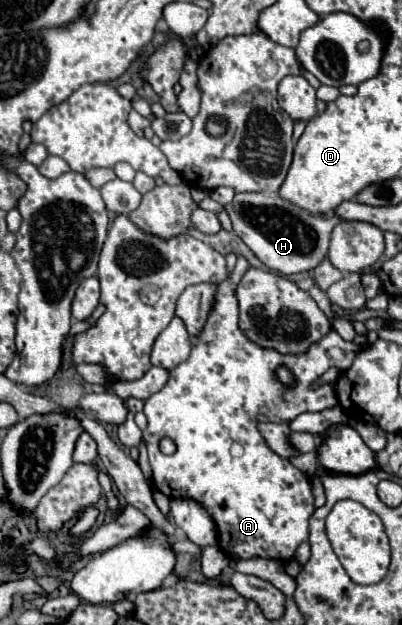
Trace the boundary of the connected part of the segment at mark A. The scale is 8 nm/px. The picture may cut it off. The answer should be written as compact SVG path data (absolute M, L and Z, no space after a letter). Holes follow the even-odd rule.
M238 256L236 268L228 274L224 282L216 286L208 320L196 336L188 360L170 370L170 380L166 382L166 386L144 402L148 428L142 434L148 446L154 486L168 498L190 498L208 508L218 526L218 544L226 554L234 558L276 558L284 562L294 558L296 548L304 540L308 540L308 520L314 514L314 494L310 480L296 466L282 466L282 458L276 456L268 446L242 446L242 456L232 456L230 448L234 442L242 442L240 438L246 438L246 430L256 430L260 422L288 423L304 412L322 412L326 408L334 408L338 404L334 388L330 384L312 388L312 384L330 366L350 368L358 346L354 342L342 340L340 334L334 334L336 330L314 342L308 352L302 354L280 354L274 348L262 348L248 340L248 336L244 336L238 326L236 298L236 286L248 268L248 260L244 256ZM280 364L288 366L294 372L294 388L286 388L274 378L274 370ZM162 438L170 438L176 442L176 452L172 456L164 456L160 452Z

